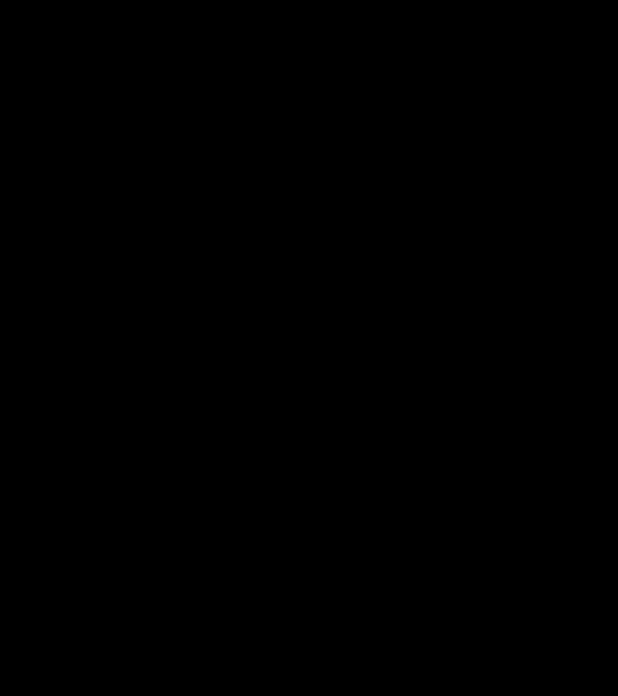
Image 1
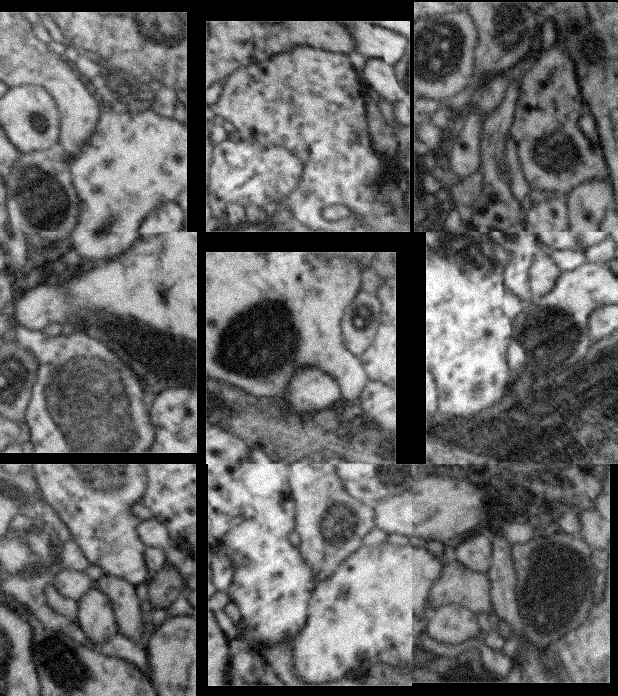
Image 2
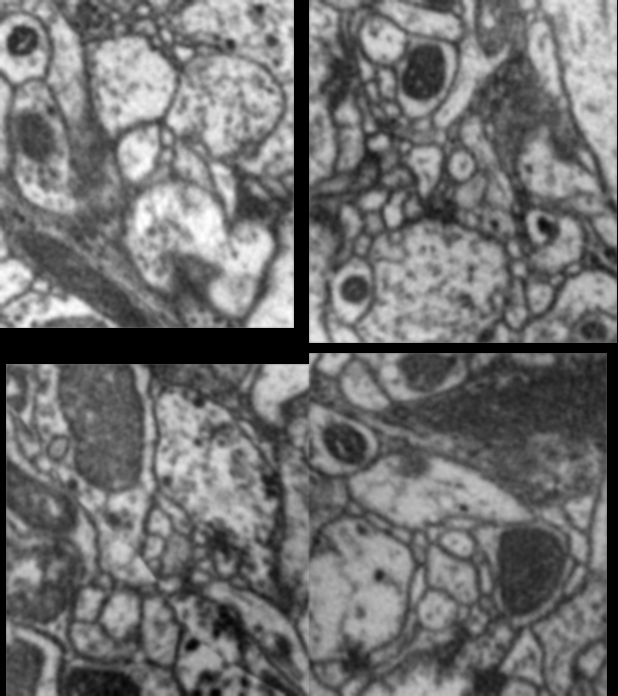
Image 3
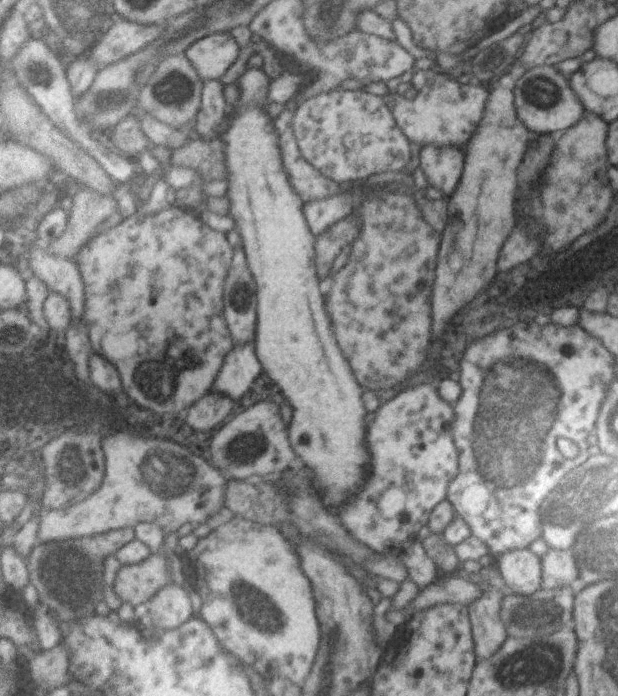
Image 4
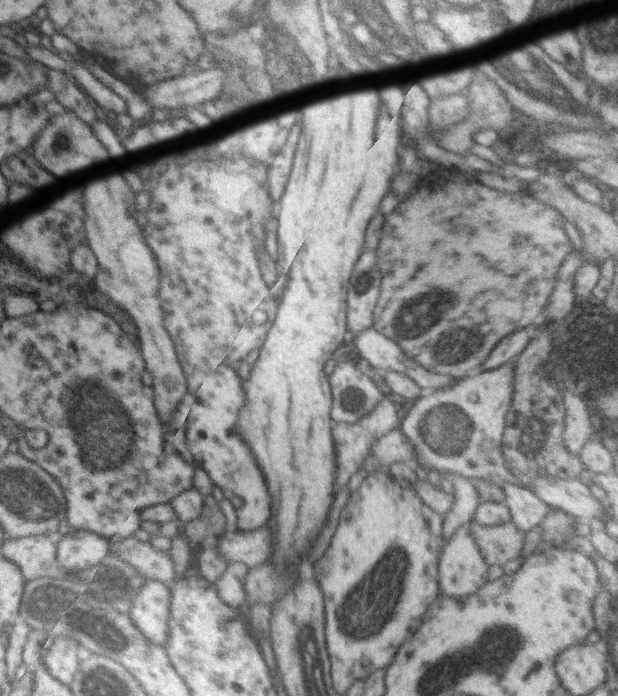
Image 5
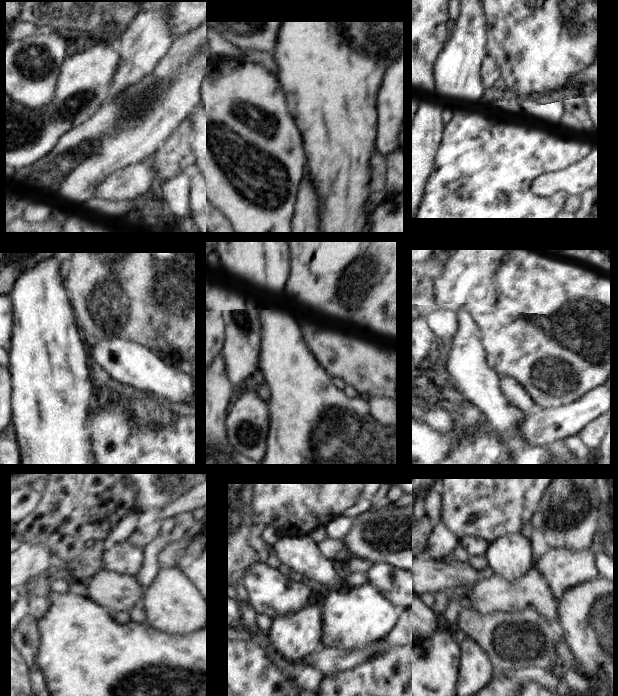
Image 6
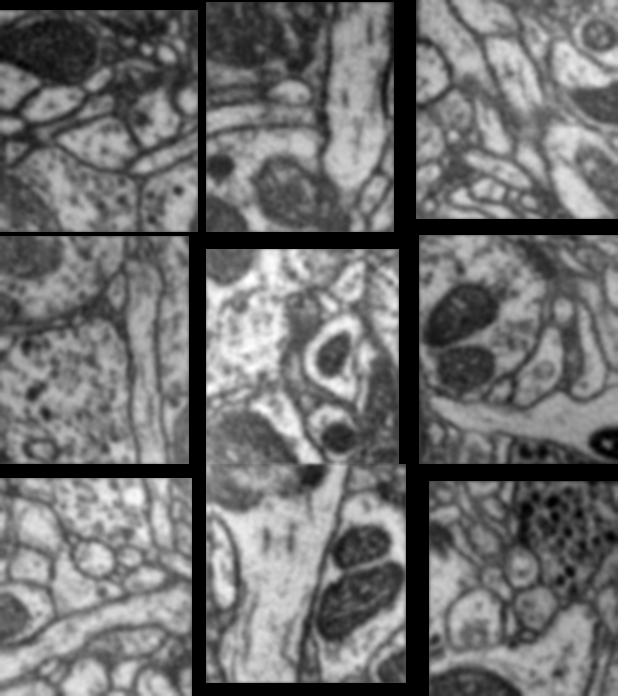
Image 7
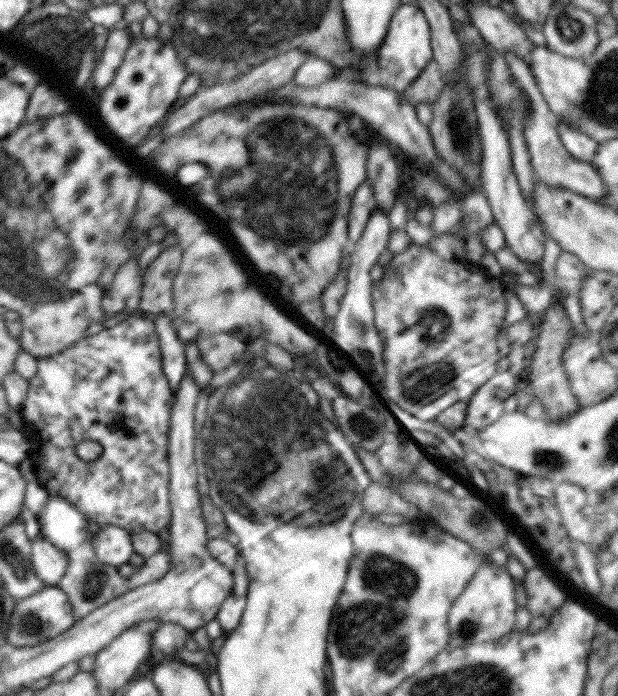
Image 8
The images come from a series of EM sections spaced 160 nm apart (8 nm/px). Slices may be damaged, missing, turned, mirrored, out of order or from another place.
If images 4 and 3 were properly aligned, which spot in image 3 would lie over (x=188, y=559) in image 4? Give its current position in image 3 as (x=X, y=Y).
(x=411, y=553)

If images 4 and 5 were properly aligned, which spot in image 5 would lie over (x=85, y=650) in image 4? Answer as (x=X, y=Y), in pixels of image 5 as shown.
(x=560, y=599)

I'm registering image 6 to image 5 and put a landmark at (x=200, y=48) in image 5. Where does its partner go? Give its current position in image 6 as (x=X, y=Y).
(x=238, y=509)

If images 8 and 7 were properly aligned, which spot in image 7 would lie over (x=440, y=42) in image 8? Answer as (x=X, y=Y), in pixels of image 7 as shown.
(x=462, y=66)

